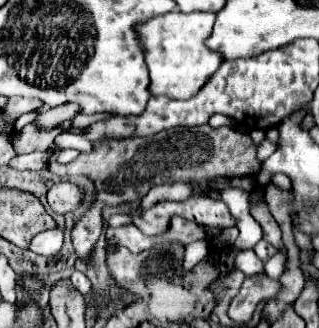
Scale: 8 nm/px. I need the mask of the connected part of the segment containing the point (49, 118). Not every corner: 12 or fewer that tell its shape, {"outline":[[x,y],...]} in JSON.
{"outline":[[76,104],[42,110],[36,126],[56,128],[80,114]]}

